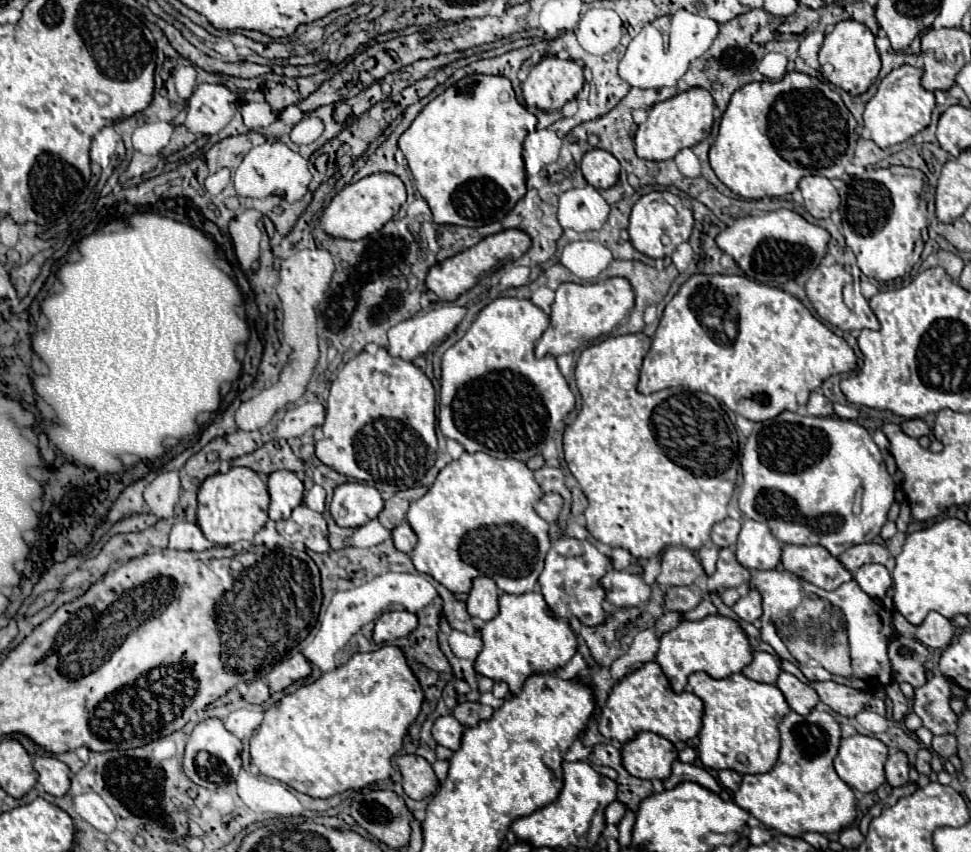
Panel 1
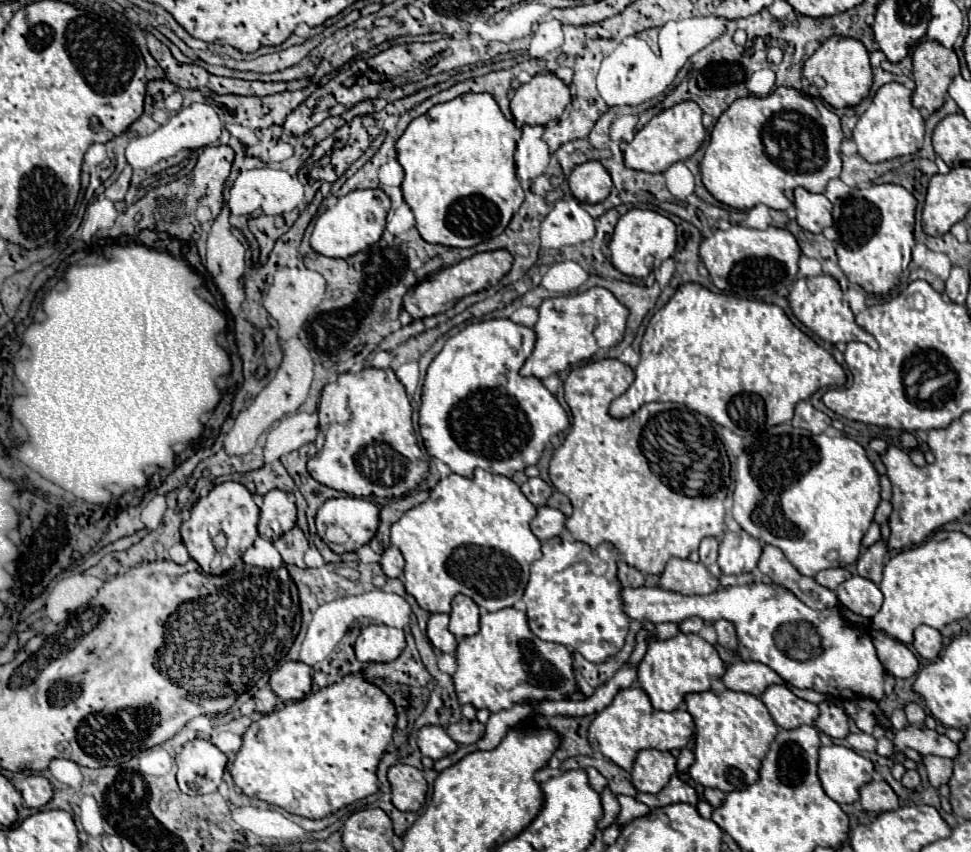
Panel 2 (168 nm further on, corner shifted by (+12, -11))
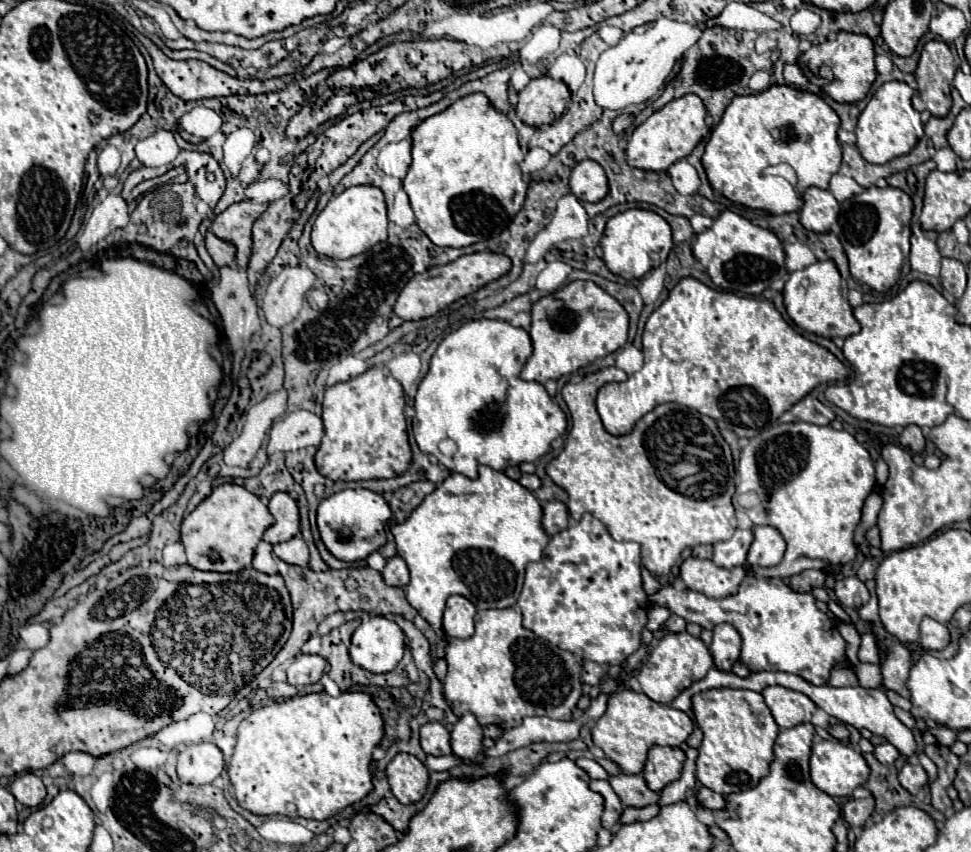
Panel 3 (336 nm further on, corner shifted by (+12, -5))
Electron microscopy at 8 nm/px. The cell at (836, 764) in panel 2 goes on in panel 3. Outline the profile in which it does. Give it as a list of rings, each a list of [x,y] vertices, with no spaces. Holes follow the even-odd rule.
[[[823,740],[811,748],[811,780],[829,796],[851,796],[853,790],[865,784],[869,778],[869,766],[857,750],[841,744],[839,740]]]

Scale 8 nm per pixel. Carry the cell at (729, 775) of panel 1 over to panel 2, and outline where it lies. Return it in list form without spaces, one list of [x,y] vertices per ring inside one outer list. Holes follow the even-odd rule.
[[[705,788],[703,796],[705,796],[705,800],[707,800],[713,808],[717,808],[717,806],[721,806],[721,804],[723,804],[725,792],[721,792],[721,790],[717,790],[717,788]]]

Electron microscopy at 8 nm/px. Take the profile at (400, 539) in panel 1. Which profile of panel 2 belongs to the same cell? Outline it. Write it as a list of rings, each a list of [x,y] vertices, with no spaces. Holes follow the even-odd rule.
[[[389,546],[389,548],[383,552],[383,556],[381,556],[381,566],[383,566],[383,572],[385,572],[389,578],[401,578],[403,566],[405,566],[403,554],[401,554],[395,546]]]

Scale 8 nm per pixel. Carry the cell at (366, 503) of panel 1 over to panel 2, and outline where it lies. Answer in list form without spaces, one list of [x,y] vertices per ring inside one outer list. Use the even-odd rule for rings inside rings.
[[[341,496],[327,500],[315,516],[317,532],[319,536],[329,544],[333,552],[355,552],[363,544],[367,544],[379,526],[379,508],[365,500],[365,498],[353,498],[353,496]],[[327,524],[337,524],[347,532],[345,544],[335,544],[325,538]]]

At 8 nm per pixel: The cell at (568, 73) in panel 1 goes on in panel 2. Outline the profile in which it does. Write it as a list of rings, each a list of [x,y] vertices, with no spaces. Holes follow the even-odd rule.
[[[541,72],[541,74],[537,74],[537,76],[533,76],[531,82],[521,84],[521,86],[515,90],[515,94],[513,94],[513,98],[511,98],[511,112],[513,112],[515,122],[519,122],[519,124],[531,124],[531,126],[533,126],[533,124],[541,124],[541,126],[545,126],[545,124],[549,124],[551,120],[559,118],[559,116],[563,114],[563,110],[567,108],[569,102],[571,102],[569,86],[567,86],[561,78],[557,78],[555,74],[551,74],[551,72]]]

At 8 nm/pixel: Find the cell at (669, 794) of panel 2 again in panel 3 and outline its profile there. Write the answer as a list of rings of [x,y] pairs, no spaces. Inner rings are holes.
[[[619,774],[619,776],[609,776],[609,784],[613,786],[615,794],[619,796],[621,804],[633,806],[633,808],[643,808],[657,803],[660,795],[647,788],[647,782],[643,776],[635,774]]]

